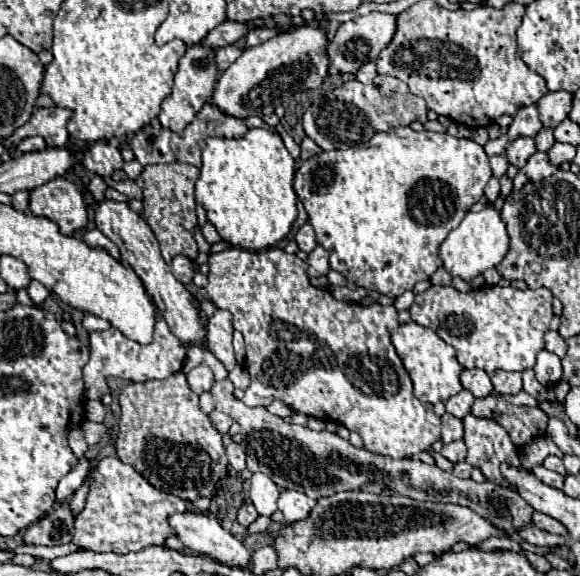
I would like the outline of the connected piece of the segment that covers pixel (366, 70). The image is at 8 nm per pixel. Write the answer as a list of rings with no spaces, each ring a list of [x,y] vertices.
[[[368,62],[368,64],[364,64],[360,70],[358,70],[358,74],[356,74],[356,80],[360,80],[362,84],[368,84],[368,82],[372,82],[374,78],[376,78],[376,64],[374,62]]]

